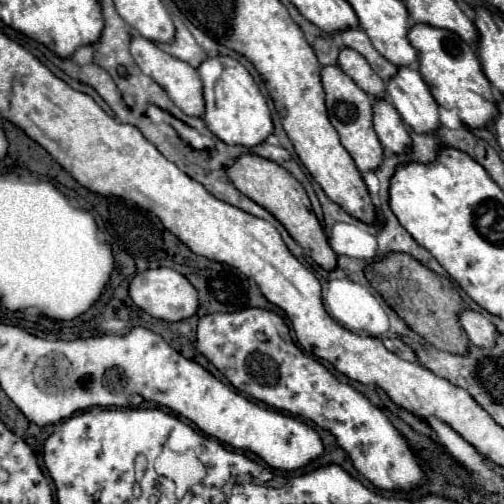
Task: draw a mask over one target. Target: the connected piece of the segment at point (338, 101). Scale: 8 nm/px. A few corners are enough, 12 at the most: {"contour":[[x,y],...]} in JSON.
{"contour":[[339,66],[321,68],[329,120],[359,170],[383,148],[373,98]]}

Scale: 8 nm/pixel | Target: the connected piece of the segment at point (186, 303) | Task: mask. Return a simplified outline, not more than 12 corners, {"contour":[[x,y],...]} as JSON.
{"contour":[[173,268],[137,274],[129,296],[165,322],[191,318],[197,290]]}

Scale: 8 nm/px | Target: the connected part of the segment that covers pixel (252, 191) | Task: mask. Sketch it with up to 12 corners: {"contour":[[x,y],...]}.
{"contour":[[241,154],[227,176],[269,210],[321,268],[335,252],[303,202],[303,186],[277,162]]}

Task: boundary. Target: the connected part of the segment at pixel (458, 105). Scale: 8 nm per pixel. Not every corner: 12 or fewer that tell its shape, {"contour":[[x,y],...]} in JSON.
{"contour":[[413,24],[407,38],[437,104],[471,128],[497,114],[475,48]]}

